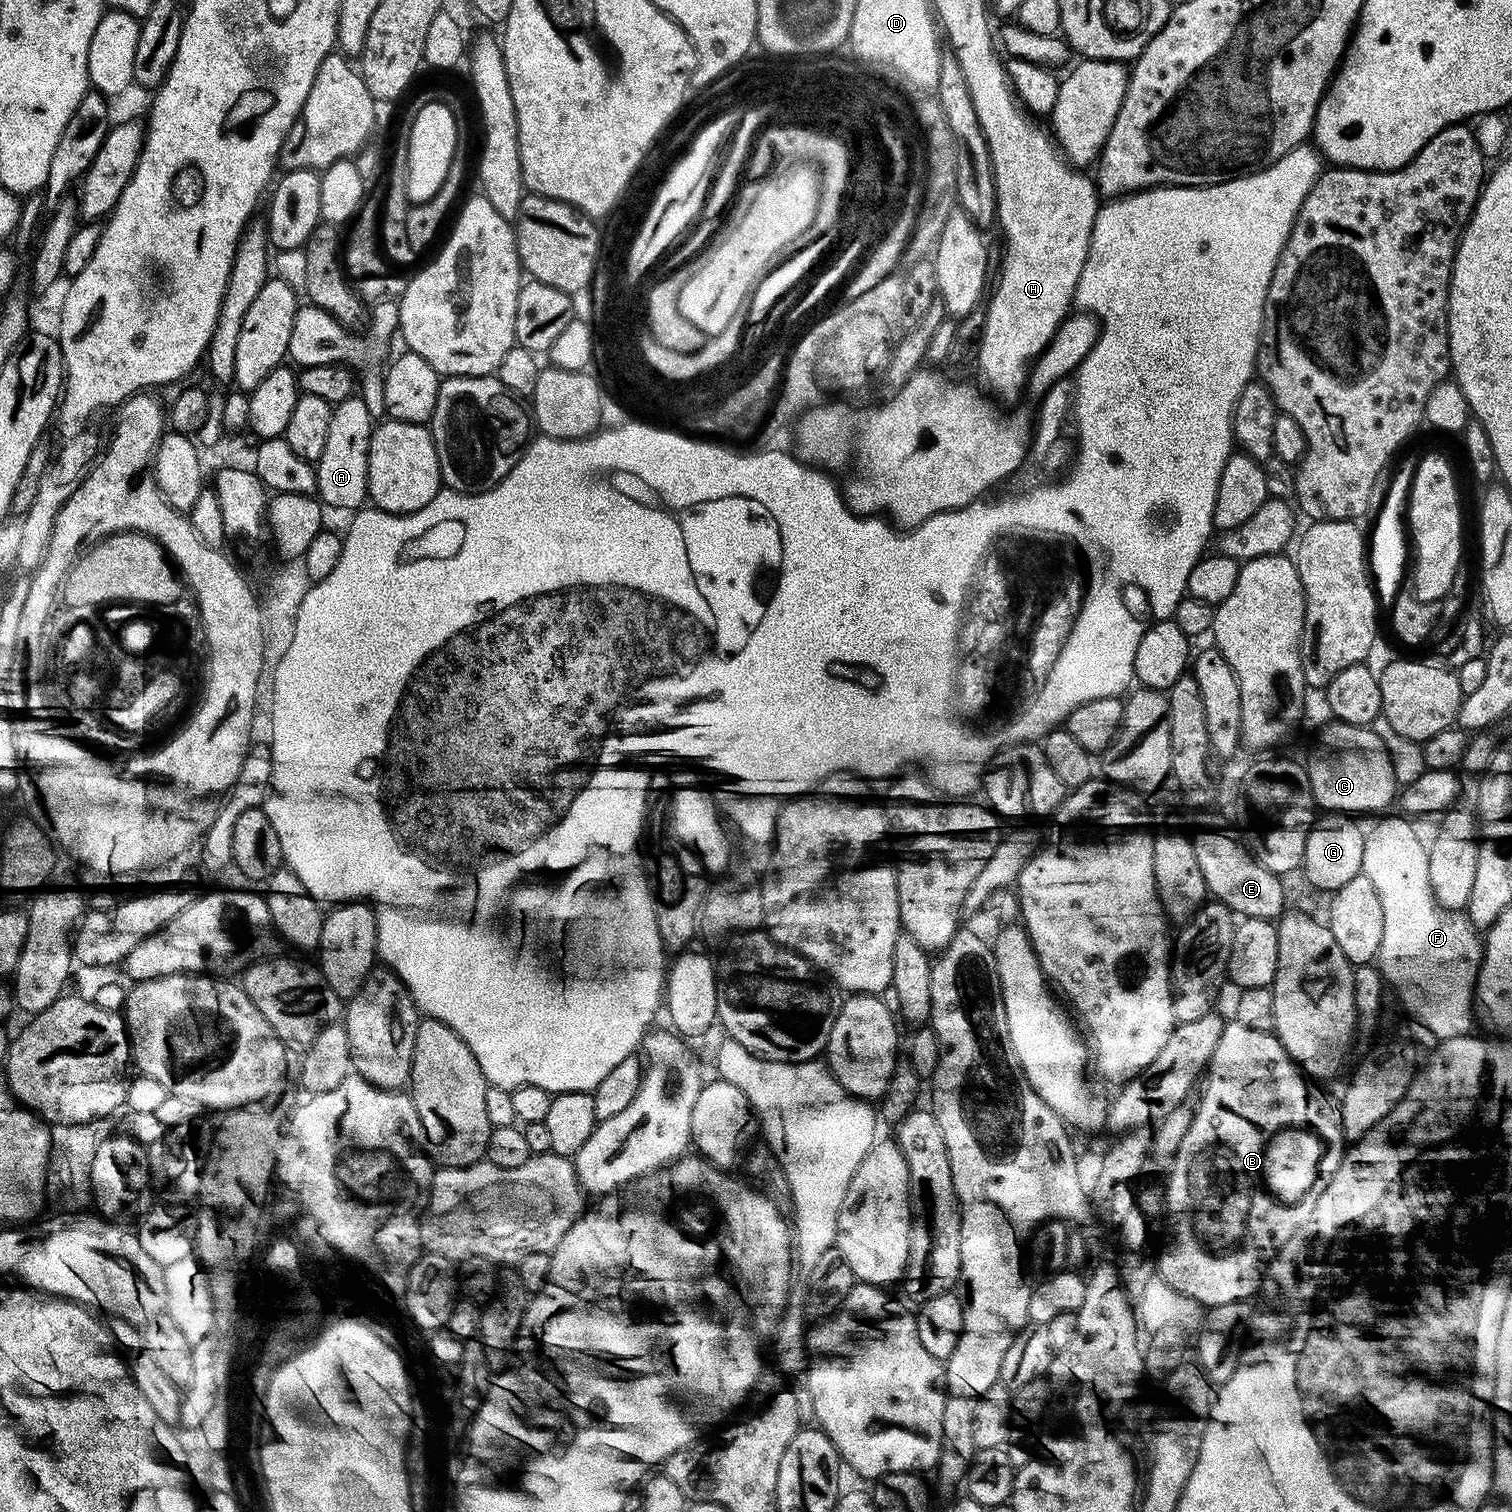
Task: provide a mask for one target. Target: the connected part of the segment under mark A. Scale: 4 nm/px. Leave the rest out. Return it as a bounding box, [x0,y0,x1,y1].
[315,394,374,510]

